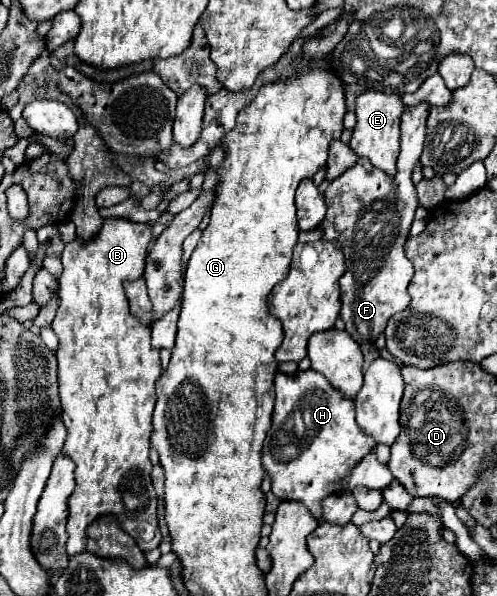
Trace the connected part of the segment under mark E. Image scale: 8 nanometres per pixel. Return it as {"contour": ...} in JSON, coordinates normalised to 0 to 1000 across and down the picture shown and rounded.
{"contour":[[[738,151],[718,164],[718,211],[710,218],[706,248],[726,265],[738,265],[755,282],[771,285],[775,292],[795,295],[795,272],[803,262],[803,205],[815,178],[807,178],[807,164],[799,158],[771,158],[755,151]]]}

